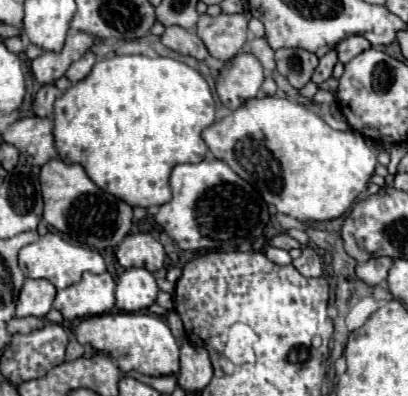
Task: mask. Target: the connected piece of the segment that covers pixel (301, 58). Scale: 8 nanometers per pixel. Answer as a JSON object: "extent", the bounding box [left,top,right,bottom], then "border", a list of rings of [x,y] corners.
{"extent":[276,49,318,89],"border":[[[278,49],[276,65],[278,73],[284,75],[294,89],[300,89],[310,81],[318,65],[318,57],[306,49]]]}

